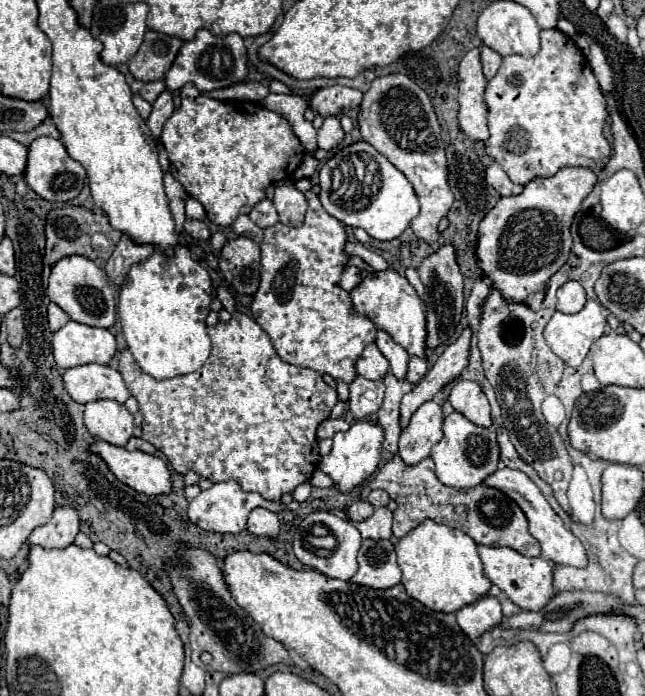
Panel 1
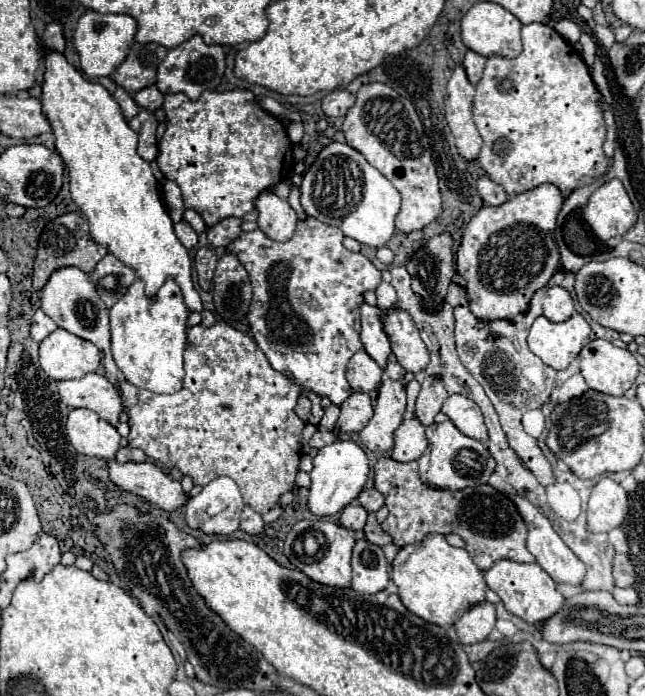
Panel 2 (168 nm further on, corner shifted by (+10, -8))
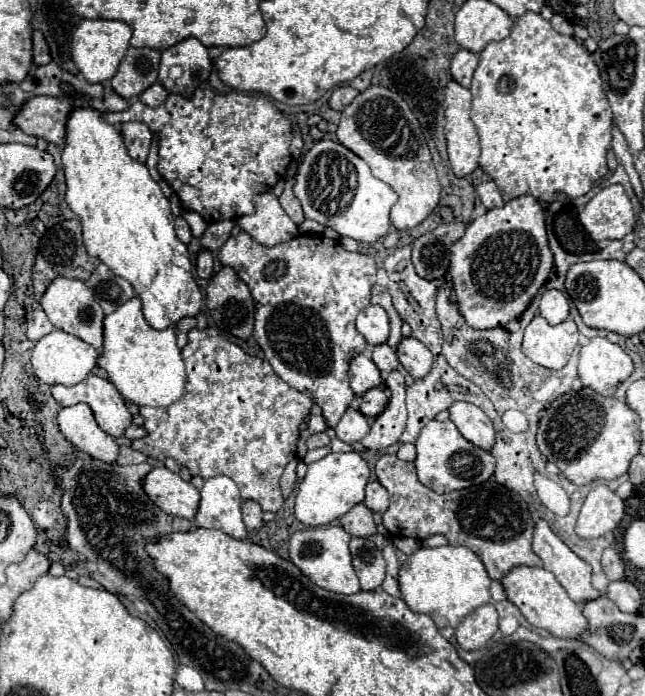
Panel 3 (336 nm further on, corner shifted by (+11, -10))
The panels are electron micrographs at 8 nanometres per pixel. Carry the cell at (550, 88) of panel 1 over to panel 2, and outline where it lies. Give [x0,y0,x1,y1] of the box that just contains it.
[474,23,608,197]

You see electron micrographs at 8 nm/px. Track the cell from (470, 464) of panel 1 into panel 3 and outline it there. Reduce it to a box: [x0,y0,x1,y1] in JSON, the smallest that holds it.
[415,421,495,493]

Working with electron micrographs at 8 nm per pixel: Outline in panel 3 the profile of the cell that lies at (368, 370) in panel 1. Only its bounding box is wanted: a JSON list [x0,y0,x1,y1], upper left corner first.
[349,353,381,397]

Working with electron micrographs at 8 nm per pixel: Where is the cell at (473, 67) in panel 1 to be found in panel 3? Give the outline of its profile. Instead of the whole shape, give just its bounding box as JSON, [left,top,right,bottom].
[445,81,479,177]

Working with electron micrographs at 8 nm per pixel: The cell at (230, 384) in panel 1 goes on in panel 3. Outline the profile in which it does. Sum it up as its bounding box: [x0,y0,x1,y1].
[133,327,313,513]

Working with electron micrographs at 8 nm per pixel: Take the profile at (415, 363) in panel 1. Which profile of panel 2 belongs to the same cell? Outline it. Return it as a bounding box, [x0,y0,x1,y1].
[384,355,406,379]

